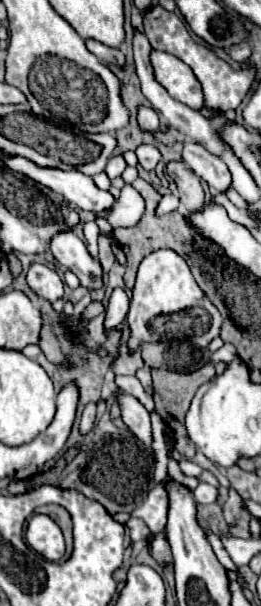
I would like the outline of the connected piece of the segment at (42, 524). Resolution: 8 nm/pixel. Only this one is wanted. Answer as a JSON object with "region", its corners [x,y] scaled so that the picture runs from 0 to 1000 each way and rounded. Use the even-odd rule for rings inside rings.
{"region":[[[130,851],[107,861],[100,891],[176,924],[230,924],[245,917],[245,884],[192,851]]]}

